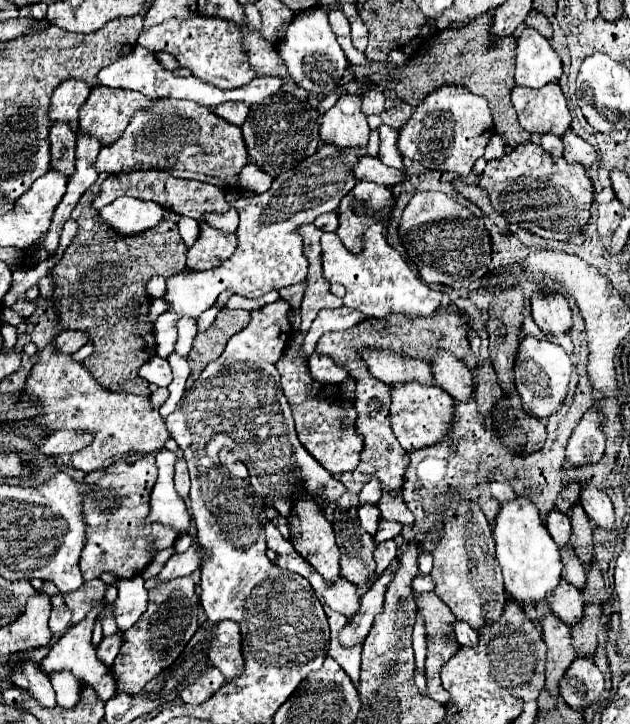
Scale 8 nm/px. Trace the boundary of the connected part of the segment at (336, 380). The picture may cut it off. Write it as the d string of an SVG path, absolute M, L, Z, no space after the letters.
M316 352L308 358L308 372L312 376L314 388L328 386L328 384L340 384L346 378L346 374L340 366L336 366L330 358L324 358Z

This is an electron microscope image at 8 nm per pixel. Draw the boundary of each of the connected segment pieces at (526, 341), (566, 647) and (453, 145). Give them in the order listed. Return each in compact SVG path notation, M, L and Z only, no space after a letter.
M530 336L522 338L520 348L518 348L518 358L514 362L514 384L522 398L524 410L532 418L548 420L558 414L558 410L562 408L566 400L566 388L570 382L570 374L572 374L570 358L560 346L548 340L536 340Z
M548 614L542 620L542 634L544 634L544 642L548 646L546 690L552 696L558 696L560 680L564 678L564 672L572 666L572 660L576 658L576 652L572 648L572 640L570 640L570 628L564 622L560 622L554 614Z
M442 86L426 96L414 110L412 118L400 128L398 150L404 158L412 158L422 166L438 172L454 172L468 176L474 162L484 154L484 148L494 134L488 102L466 88Z

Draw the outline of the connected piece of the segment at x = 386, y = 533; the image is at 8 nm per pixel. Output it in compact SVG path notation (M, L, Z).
M380 520L380 526L378 526L378 532L374 534L374 540L380 544L384 540L394 540L396 536L402 534L402 524L400 522L386 522L386 520Z

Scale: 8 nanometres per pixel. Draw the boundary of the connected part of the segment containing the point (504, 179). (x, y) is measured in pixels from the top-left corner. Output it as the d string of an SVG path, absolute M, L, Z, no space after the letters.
M532 142L520 144L504 158L486 164L478 176L478 186L488 192L492 208L504 216L508 224L526 228L546 240L570 240L590 220L594 202L592 180L584 166L568 164L564 158L550 156L542 146Z

